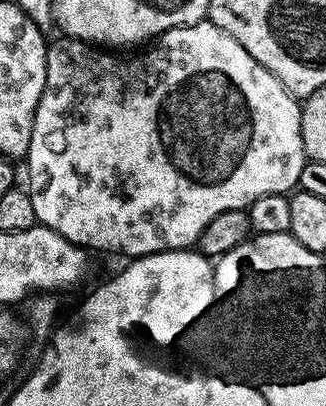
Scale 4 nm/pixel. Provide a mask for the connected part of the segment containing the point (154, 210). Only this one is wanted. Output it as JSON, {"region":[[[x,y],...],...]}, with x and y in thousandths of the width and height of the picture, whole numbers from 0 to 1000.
{"region":[[[626,52],[598,57],[586,67],[534,67],[531,71],[518,71],[503,86],[485,89],[482,101],[466,103],[460,113],[439,123],[451,121],[454,126],[439,126],[429,135],[408,138],[402,148],[362,145],[362,140],[353,138],[362,133],[344,131],[337,123],[307,121],[301,113],[252,106],[248,99],[215,91],[181,91],[172,106],[166,99],[144,118],[138,219],[126,229],[126,249],[113,259],[113,278],[101,288],[101,337],[89,347],[89,367],[77,384],[77,404],[83,401],[83,451],[77,451],[77,461],[80,468],[95,473],[101,525],[107,527],[110,542],[117,542],[129,557],[187,574],[187,584],[199,584],[212,594],[242,601],[245,608],[264,608],[282,621],[356,618],[365,628],[390,628],[387,633],[423,633],[433,628],[475,628],[485,618],[555,618],[595,611],[617,584],[617,564],[629,564],[629,554],[641,554],[641,544],[653,544],[653,534],[666,534],[666,525],[690,525],[702,515],[742,520],[767,510],[776,495],[788,495],[788,485],[880,480],[883,473],[914,453],[917,438],[923,436],[923,416],[936,399],[936,384],[929,379],[929,350],[923,347],[920,246],[908,241],[908,236],[890,234],[862,209],[862,200],[850,200],[850,190],[837,190],[837,180],[825,180],[825,170],[813,170],[788,148],[764,140],[764,131],[752,131],[752,121],[712,86],[690,81],[644,52]]]}

